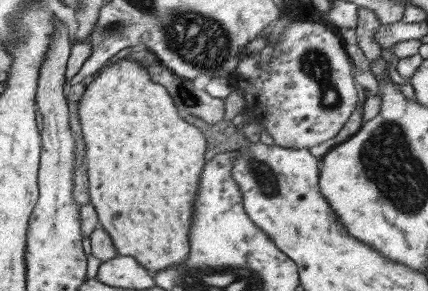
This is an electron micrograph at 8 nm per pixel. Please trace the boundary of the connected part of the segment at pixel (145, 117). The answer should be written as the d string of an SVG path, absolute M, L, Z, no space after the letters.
M118 59L103 66L101 70L97 71L97 76L86 84L84 93L80 98L78 104L78 116L80 116L80 126L82 126L82 135L84 136L84 143L86 143L86 170L88 174L88 194L90 194L90 203L96 210L98 219L102 223L103 228L110 235L117 254L119 256L132 257L136 262L139 262L144 269L154 274L156 272L164 271L168 267L174 265L184 265L186 257L188 257L189 246L189 227L191 224L191 217L193 212L193 205L196 204L196 197L198 197L198 189L200 189L200 174L206 165L206 139L204 135L195 126L189 125L184 121L184 117L180 117L177 107L175 106L172 96L168 90L158 82L155 82L146 69L146 64L139 63L131 59Z

